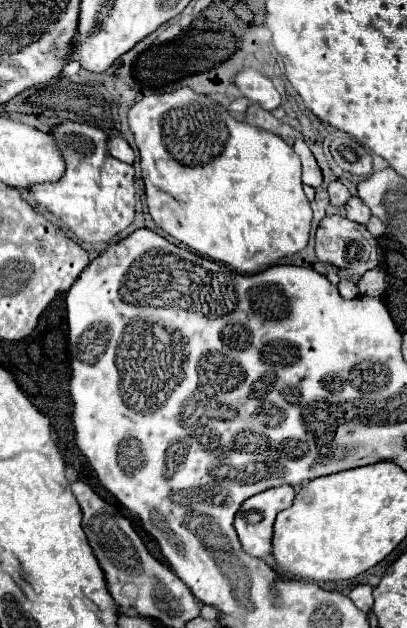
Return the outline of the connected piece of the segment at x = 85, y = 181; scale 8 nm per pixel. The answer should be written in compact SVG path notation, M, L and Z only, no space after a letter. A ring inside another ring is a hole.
M63 120L57 126L53 126L49 130L49 134L55 138L55 144L59 148L59 152L63 152L63 160L65 160L65 174L55 182L55 184L37 184L35 188L29 190L31 198L47 208L57 220L65 222L69 226L69 230L83 242L89 244L99 244L99 242L107 242L111 240L115 234L123 232L135 218L135 188L133 188L133 176L135 170L129 164L123 164L119 160L115 160L109 150L107 150L107 142L109 136L107 132L103 132L97 126L91 124L81 124L81 122L71 122L71 120Z

